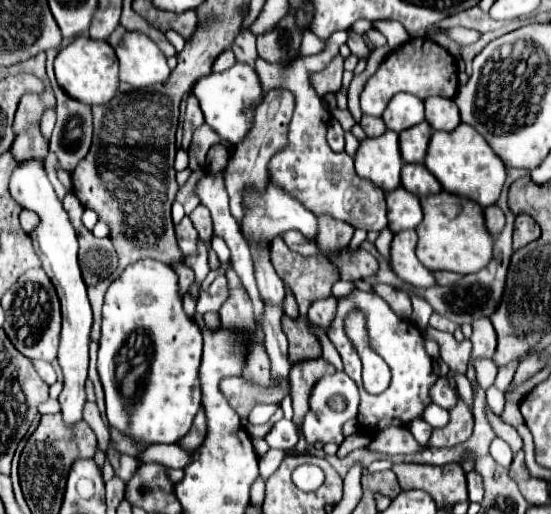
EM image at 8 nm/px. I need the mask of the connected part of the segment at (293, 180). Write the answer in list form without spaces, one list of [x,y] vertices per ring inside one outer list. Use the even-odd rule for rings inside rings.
[[[345,30],[333,32],[325,42],[323,52],[307,58],[297,58],[287,66],[271,64],[265,62],[263,58],[257,58],[255,70],[261,80],[261,88],[265,88],[265,94],[277,88],[295,94],[295,110],[287,130],[287,146],[269,160],[267,170],[269,178],[273,178],[277,186],[285,186],[285,190],[289,190],[289,194],[293,194],[293,198],[297,198],[315,216],[327,214],[335,220],[351,224],[353,228],[379,232],[387,228],[385,192],[377,184],[357,176],[353,168],[353,158],[349,154],[333,152],[329,148],[325,134],[327,134],[327,122],[331,120],[331,112],[323,106],[323,98],[315,92],[315,88],[309,82],[311,74],[323,70],[339,54],[339,46],[345,42],[347,42]]]

